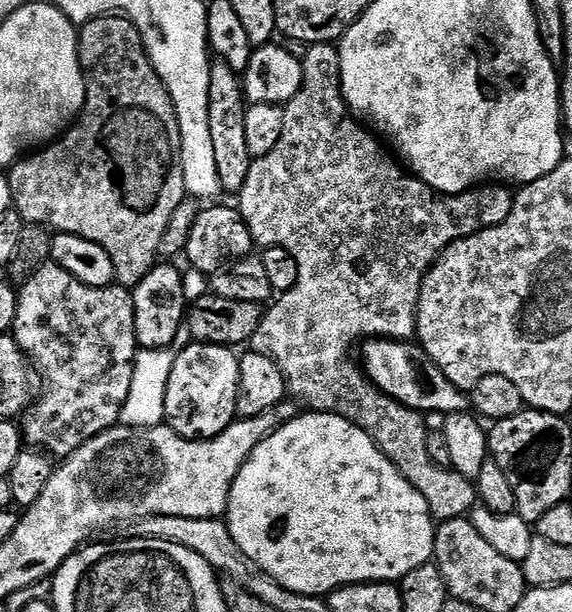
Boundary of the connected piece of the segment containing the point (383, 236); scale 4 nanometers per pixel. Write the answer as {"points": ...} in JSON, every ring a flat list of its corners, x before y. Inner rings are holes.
{"points":[[315,42,307,45,306,54,301,59,302,87,300,92,296,92,296,96,292,96,290,102,285,103,284,132,280,136,280,141,277,142,276,148,272,148,272,152,268,152,268,156,255,158,252,168,248,172,248,181,245,182,242,191,236,195,236,209,242,215,242,219,248,224,250,234,254,238,255,243,262,248,268,246,284,247,298,265,296,284,269,307,271,310,267,309,263,313,260,328,256,328,256,332,249,340,249,349,255,354,269,354,276,364,276,368,280,368,280,372,284,376,286,388,291,399,297,400,303,407,309,408,311,411,335,414,360,427,377,444,380,452,384,452,384,456,388,456,388,460,392,460,392,464,401,472,404,480,408,480,408,484,412,484,412,488,416,488,416,492,420,492,420,496,424,496,424,500,430,509,431,518,438,522,447,522,453,518,465,518,478,502,478,491,475,483,469,478,460,476,454,470,445,470,434,463,432,456,428,456,428,444,426,443,428,431,425,417,419,414,417,410,400,404,395,398,390,398,380,388,376,388,374,383,366,377,365,369,355,359,355,363,350,359,350,349,354,345,357,347,363,340,377,337,395,340,413,339,418,329,420,288,422,287,424,276,430,271,431,264,453,242,458,242,461,238,466,238,470,234,477,234,479,230,486,230,489,226,499,226,501,222,508,220,508,212,512,212,514,194,511,191,506,191,509,189,502,184,483,184,475,186,472,190,465,190,462,194,440,194,436,190,431,190,429,186,425,186,413,174,403,169,393,157,390,159,386,155,387,147,385,145,382,147,377,142,379,139,359,119,351,115,350,108,346,105,346,97,342,95,342,73,340,72,338,46,328,42]]}

